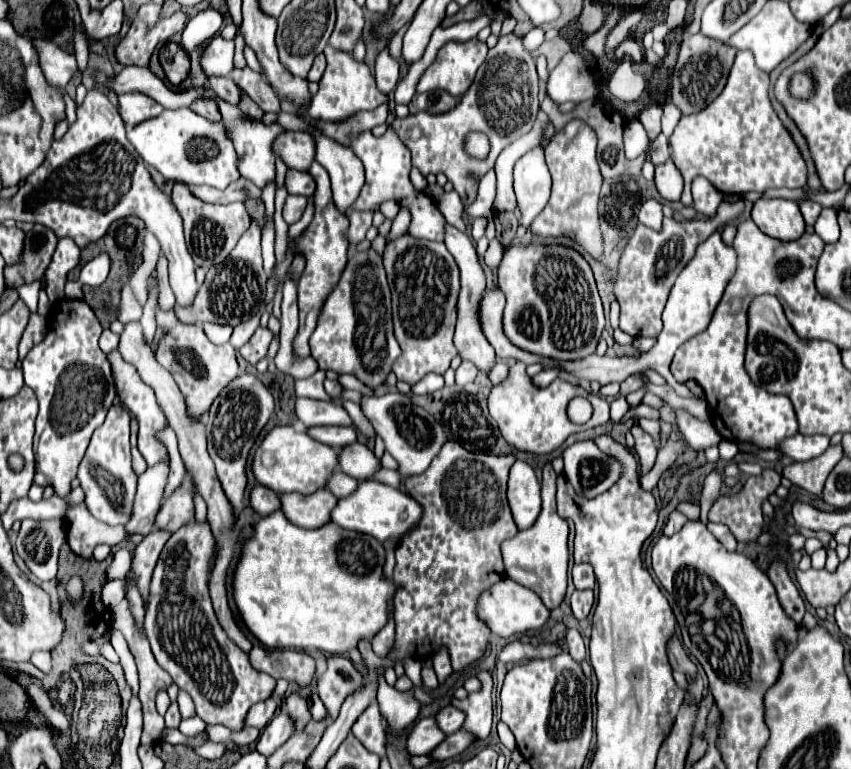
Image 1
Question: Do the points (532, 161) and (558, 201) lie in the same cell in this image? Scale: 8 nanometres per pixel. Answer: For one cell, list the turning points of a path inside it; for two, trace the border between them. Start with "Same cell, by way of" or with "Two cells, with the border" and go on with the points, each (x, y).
Two cells, with the border (529, 229), (533, 220), (543, 211), (545, 204), (547, 204), (548, 195), (550, 195), (552, 188), (552, 178), (545, 161), (545, 149)

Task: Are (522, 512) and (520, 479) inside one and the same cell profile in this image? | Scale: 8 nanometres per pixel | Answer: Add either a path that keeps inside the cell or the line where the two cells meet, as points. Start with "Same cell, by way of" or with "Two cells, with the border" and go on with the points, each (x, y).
Same cell, by way of (521, 496)

